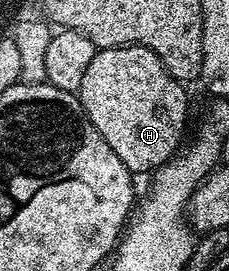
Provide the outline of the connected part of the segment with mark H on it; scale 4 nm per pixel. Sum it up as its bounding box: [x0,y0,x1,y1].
[78,44,188,174]

